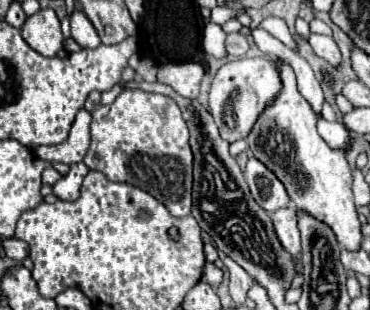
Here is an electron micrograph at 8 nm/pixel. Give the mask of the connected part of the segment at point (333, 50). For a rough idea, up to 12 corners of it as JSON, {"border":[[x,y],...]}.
{"border":[[310,34],[312,50],[330,62],[340,64],[340,50],[330,36]]}

